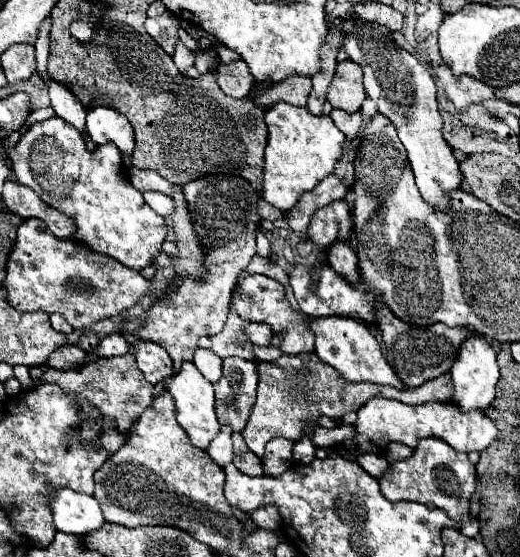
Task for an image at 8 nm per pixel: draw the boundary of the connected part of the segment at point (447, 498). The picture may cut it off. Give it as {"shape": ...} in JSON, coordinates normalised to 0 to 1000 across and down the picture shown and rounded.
{"shape":[[[823,785],[804,795],[788,824],[750,835],[750,853],[742,853],[742,860],[731,860],[731,878],[738,892],[750,899],[800,899],[815,907],[831,903],[835,910],[854,914],[858,921],[865,921],[869,932],[888,935],[885,957],[913,966],[923,953],[921,935],[900,928],[904,921],[900,896],[915,874],[912,856],[915,856],[915,838],[904,831],[896,813],[873,810],[850,788]]]}

